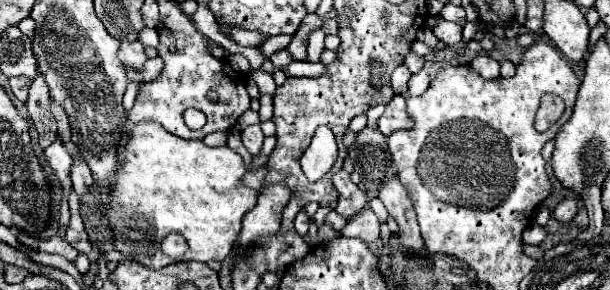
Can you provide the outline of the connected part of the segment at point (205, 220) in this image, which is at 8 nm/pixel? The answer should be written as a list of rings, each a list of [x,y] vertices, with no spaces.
[[[156,122],[136,124],[130,132],[130,142],[126,146],[126,162],[118,170],[116,182],[110,184],[114,194],[110,198],[110,208],[104,214],[108,226],[112,226],[112,230],[116,232],[114,248],[142,266],[160,270],[172,262],[172,258],[164,256],[160,248],[164,236],[168,236],[170,232],[180,232],[188,242],[188,252],[184,260],[222,262],[236,244],[244,214],[256,206],[258,192],[246,184],[240,184],[248,170],[250,168],[244,164],[244,158],[230,146],[210,148],[202,140],[184,140],[172,136]]]

